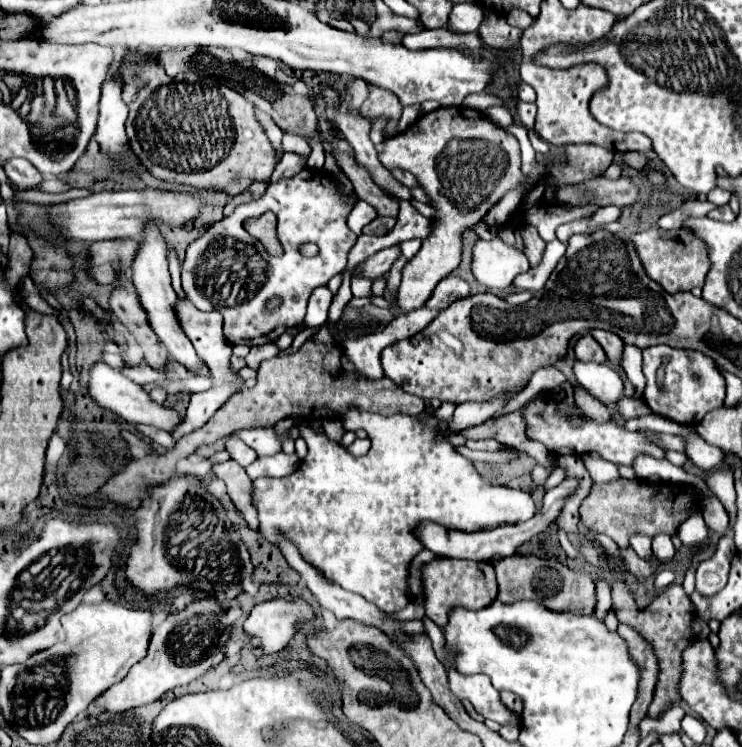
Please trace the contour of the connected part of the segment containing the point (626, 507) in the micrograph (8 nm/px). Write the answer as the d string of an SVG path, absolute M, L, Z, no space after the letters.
M614 479L606 483L592 483L590 495L580 505L580 525L588 525L596 533L610 535L618 547L628 547L632 535L648 535L650 539L658 533L676 535L680 523L692 515L700 501L698 491L688 485L676 485L660 481L652 487L646 479Z

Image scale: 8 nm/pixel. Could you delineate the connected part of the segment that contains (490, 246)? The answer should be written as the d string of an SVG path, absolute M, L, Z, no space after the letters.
M500 237L474 243L472 273L488 289L504 289L528 269L530 261L526 255L516 247L508 247Z

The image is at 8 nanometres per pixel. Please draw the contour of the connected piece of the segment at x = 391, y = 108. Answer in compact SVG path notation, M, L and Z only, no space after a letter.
M370 85L370 93L368 93L366 101L362 103L360 111L362 111L368 119L374 119L374 117L378 117L378 115L386 115L390 121L388 121L388 127L386 127L384 133L394 133L394 131L396 131L396 121L398 121L400 111L402 111L402 105L400 105L400 101L396 99L396 95L392 95L390 91Z

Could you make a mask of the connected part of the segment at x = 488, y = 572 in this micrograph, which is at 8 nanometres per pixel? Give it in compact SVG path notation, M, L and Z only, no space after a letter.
M436 557L422 569L422 583L424 583L424 609L426 615L438 623L440 627L448 621L448 613L454 605L464 605L468 609L482 609L490 605L496 595L496 573L490 563L476 563L470 559L448 559Z

